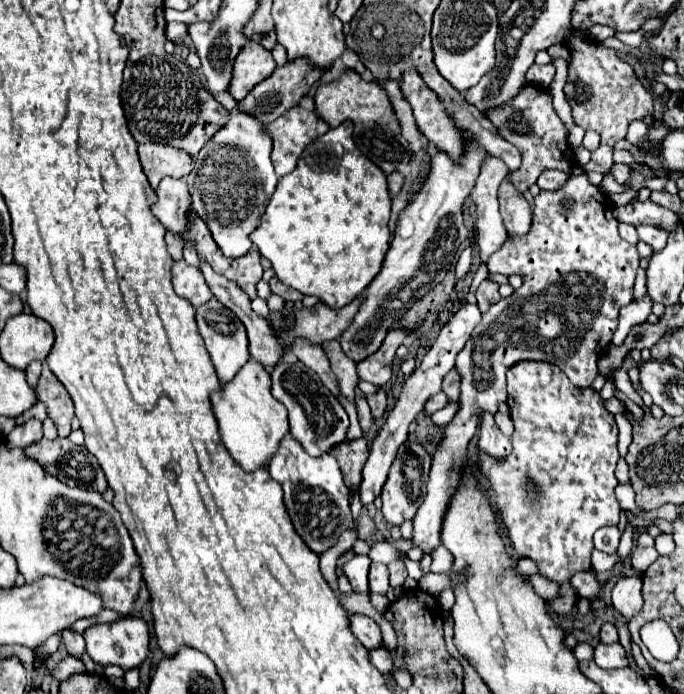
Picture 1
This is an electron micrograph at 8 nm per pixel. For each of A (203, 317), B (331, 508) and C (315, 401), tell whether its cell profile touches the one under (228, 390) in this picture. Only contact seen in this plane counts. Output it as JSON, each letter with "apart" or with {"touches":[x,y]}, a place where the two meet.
{"A":{"touches":[236,373]},"B":{"touches":[277,449]},"C":{"touches":[279,402]}}

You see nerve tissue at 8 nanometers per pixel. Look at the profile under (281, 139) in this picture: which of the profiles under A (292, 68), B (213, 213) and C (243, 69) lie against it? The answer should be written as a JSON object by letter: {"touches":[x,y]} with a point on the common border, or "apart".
{"A":{"touches":[283,113]},"B":{"touches":[271,152]},"C":"apart"}

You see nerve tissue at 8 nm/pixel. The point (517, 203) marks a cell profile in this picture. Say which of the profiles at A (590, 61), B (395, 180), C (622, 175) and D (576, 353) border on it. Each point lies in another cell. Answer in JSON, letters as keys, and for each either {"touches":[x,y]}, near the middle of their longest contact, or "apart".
{"A":"apart","B":"apart","C":"apart","D":{"touches":[528,230]}}

